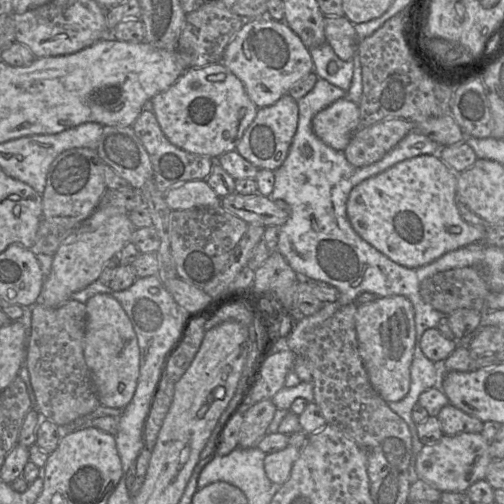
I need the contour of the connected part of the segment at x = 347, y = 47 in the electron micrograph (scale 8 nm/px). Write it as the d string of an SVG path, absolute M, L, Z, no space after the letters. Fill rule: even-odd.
M325 16L324 32L335 54L343 61L351 60L357 47L354 25L345 16Z

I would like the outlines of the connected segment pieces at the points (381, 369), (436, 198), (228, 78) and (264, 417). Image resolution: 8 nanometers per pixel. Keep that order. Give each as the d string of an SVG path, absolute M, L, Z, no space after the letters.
M389 296L378 297L371 302L357 305L355 328L359 355L367 371L372 387L387 403L402 400L407 395L410 388L410 367L416 341L413 304L404 296Z
M422 154L396 163L383 172L356 185L346 202L347 218L354 231L392 261L415 268L428 264L443 254L481 242L485 227L465 222L457 208L457 171L452 171L434 155Z
M222 63L188 68L167 90L155 95L151 102L163 134L173 145L212 159L236 150L258 110L242 82Z
M271 399L262 400L252 405L244 404L243 423L239 435L240 448L256 447L259 440L267 434L277 408Z

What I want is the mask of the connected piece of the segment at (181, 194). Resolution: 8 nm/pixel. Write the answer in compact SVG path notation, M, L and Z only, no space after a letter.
M206 179L191 180L169 188L164 194L164 200L171 210L221 206L221 198Z

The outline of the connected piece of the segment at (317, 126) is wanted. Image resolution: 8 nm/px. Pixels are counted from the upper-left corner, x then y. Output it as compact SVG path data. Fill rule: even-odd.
M344 97L318 112L312 119L312 129L327 146L337 151L344 151L354 132L359 129L359 121L359 105Z

